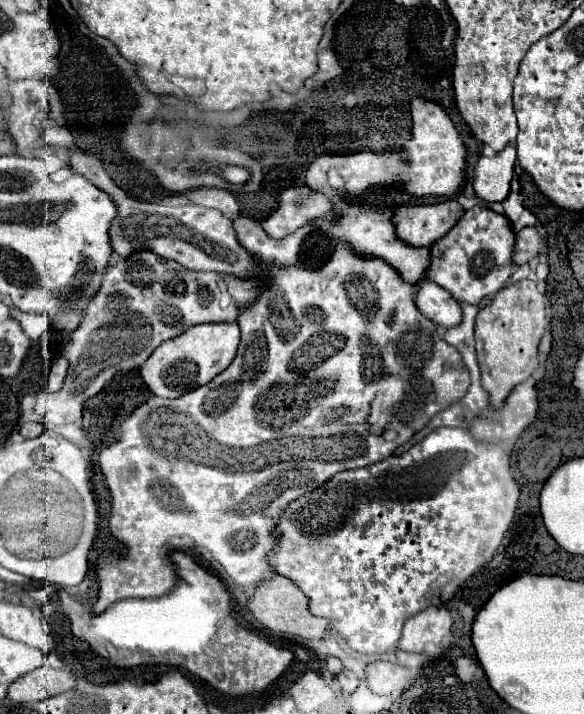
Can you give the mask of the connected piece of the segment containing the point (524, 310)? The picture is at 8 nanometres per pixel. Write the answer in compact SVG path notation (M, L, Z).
M519 280L499 290L485 310L479 310L475 322L477 362L483 388L491 394L491 404L501 406L513 386L525 382L537 368L537 344L545 332L545 300L533 280Z

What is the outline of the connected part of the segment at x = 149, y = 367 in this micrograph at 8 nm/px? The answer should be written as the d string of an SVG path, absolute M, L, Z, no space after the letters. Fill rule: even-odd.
M213 322L193 326L193 330L185 330L185 334L163 342L141 366L141 378L149 386L151 392L163 398L179 398L185 392L199 388L213 380L221 370L233 362L239 344L239 326L237 322Z

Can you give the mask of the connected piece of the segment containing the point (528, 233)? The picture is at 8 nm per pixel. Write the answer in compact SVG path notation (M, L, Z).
M521 228L515 232L515 246L513 246L513 264L525 264L539 252L541 236L535 228Z

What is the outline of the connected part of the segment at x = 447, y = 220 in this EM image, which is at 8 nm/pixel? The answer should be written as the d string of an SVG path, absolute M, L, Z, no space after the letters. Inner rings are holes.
M445 200L433 206L403 206L391 222L397 238L413 248L427 248L455 226L465 210L457 200Z

